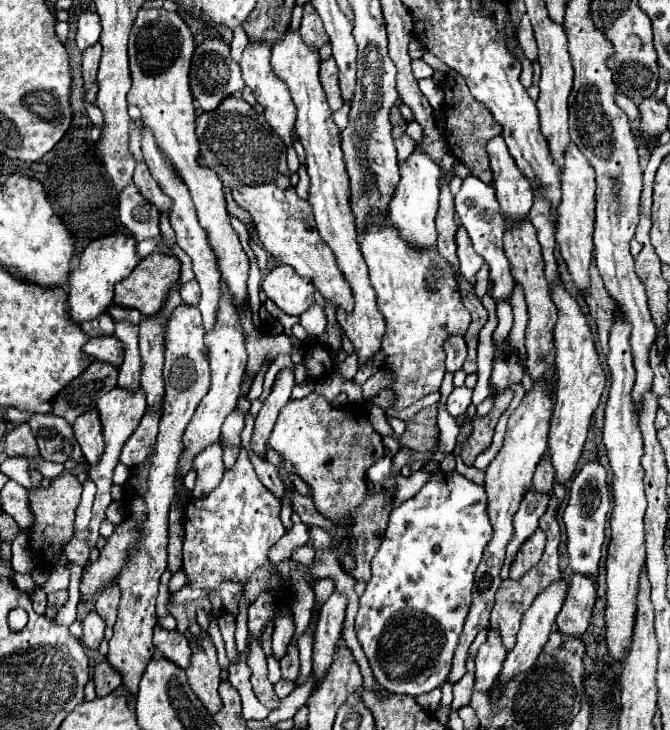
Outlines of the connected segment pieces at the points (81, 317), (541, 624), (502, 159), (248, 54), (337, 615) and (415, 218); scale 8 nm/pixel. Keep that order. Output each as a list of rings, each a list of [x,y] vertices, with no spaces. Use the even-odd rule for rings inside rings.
[[[107,235],[91,241],[85,251],[81,253],[79,265],[69,275],[69,315],[75,323],[83,323],[95,319],[97,315],[105,313],[113,301],[115,285],[125,279],[135,265],[139,263],[137,255],[137,241],[131,235]]]
[[[563,575],[563,581],[555,581],[555,583],[551,583],[551,587],[543,589],[543,593],[539,593],[539,597],[533,601],[533,605],[525,611],[523,621],[521,621],[521,629],[517,633],[517,645],[515,645],[513,651],[507,653],[507,659],[503,663],[503,671],[501,671],[501,681],[503,683],[507,679],[513,679],[521,671],[527,671],[535,663],[535,659],[539,657],[543,645],[547,643],[547,639],[553,631],[555,617],[559,615],[559,611],[563,607],[563,601],[567,597],[567,589],[569,589],[569,579]]]
[[[501,135],[493,137],[487,143],[487,153],[489,153],[491,169],[493,169],[495,193],[503,209],[503,215],[509,221],[525,219],[533,205],[531,183],[519,171],[515,161],[511,161],[511,155],[507,153],[507,145],[503,145]]]
[[[249,43],[243,51],[243,59],[241,59],[241,73],[243,73],[243,81],[247,87],[253,89],[253,95],[257,99],[257,103],[263,105],[263,115],[267,119],[267,123],[279,133],[279,137],[285,141],[285,145],[291,145],[291,131],[295,127],[295,105],[287,93],[287,85],[283,85],[283,81],[279,81],[279,77],[275,77],[275,71],[269,65],[271,59],[271,45],[269,43]]]
[[[333,591],[333,595],[323,603],[319,613],[319,623],[315,631],[315,645],[313,645],[313,671],[315,679],[321,679],[331,665],[335,643],[339,641],[341,625],[345,619],[347,597]]]
[[[413,151],[405,161],[399,163],[401,181],[393,193],[389,205],[389,219],[399,229],[401,237],[407,239],[411,245],[419,249],[433,249],[437,247],[437,231],[435,231],[435,215],[439,203],[439,177],[441,169],[427,157],[427,153]]]

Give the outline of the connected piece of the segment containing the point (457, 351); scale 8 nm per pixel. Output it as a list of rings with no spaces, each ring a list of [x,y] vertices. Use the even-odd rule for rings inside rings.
[[[449,337],[447,343],[445,343],[445,351],[447,351],[447,359],[445,359],[447,371],[461,369],[463,361],[465,361],[465,357],[467,357],[465,339],[463,339],[463,337]]]

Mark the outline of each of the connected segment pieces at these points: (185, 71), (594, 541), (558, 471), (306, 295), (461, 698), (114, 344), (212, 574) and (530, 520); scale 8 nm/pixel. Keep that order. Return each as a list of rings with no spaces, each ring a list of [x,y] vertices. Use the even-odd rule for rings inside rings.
[[[141,9],[129,37],[129,67],[133,87],[127,95],[127,101],[141,109],[143,121],[153,131],[159,149],[171,161],[183,183],[189,187],[189,193],[197,207],[199,223],[207,231],[209,245],[219,259],[221,279],[229,285],[235,301],[243,303],[247,299],[249,257],[239,243],[237,231],[229,223],[223,185],[217,173],[199,165],[201,149],[195,135],[195,107],[189,91],[189,67],[193,49],[193,33],[181,13],[169,13],[165,9]]]
[[[587,463],[571,481],[569,503],[563,511],[563,521],[565,521],[567,539],[569,539],[567,543],[569,561],[571,561],[569,565],[573,573],[587,575],[593,581],[597,581],[597,575],[599,575],[599,559],[601,559],[605,517],[609,511],[609,497],[611,497],[611,491],[607,487],[607,471],[599,463]]]
[[[561,279],[555,285],[551,285],[551,299],[557,307],[559,319],[553,329],[553,341],[557,353],[555,357],[557,387],[555,387],[555,409],[551,417],[551,429],[549,429],[549,457],[555,469],[555,483],[561,483],[565,487],[581,457],[581,449],[587,439],[591,417],[599,405],[605,387],[605,371],[601,367],[595,349],[589,321],[583,315],[579,303],[569,295]]]
[[[277,265],[267,271],[261,289],[287,315],[301,315],[315,303],[311,279],[299,277],[291,265]]]
[[[473,671],[467,673],[457,685],[453,685],[453,705],[451,709],[459,709],[459,707],[465,707],[471,703],[471,695],[473,695],[473,681],[475,681],[475,675]]]
[[[103,335],[103,337],[93,337],[83,351],[87,355],[95,355],[97,361],[105,361],[111,365],[121,365],[123,363],[123,345],[115,335]]]
[[[241,449],[235,467],[225,471],[221,483],[209,495],[191,499],[185,507],[183,571],[187,573],[187,585],[173,593],[173,603],[187,605],[195,599],[205,599],[211,591],[219,591],[225,611],[237,615],[237,599],[241,597],[253,571],[273,565],[267,559],[267,553],[285,535],[279,509],[281,501],[263,487],[247,451]]]
[[[529,489],[527,497],[523,497],[523,501],[513,517],[515,535],[513,535],[511,543],[507,545],[507,559],[501,569],[501,579],[509,579],[509,567],[511,567],[515,553],[523,545],[523,541],[527,541],[527,537],[531,537],[531,533],[535,533],[535,527],[539,527],[539,519],[547,511],[547,499],[549,499],[547,493],[535,493],[533,489]]]

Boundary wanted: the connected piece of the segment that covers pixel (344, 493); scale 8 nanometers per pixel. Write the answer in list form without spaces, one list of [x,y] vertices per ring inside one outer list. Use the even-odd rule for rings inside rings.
[[[311,393],[303,399],[289,399],[279,411],[277,423],[269,437],[269,445],[297,469],[297,475],[311,485],[313,501],[321,515],[341,523],[347,515],[353,517],[355,525],[349,527],[347,547],[335,545],[337,559],[345,573],[355,581],[371,579],[371,559],[377,553],[387,521],[389,509],[383,493],[367,493],[367,469],[377,463],[383,455],[381,435],[371,427],[365,405],[345,405],[337,409],[323,395]]]

